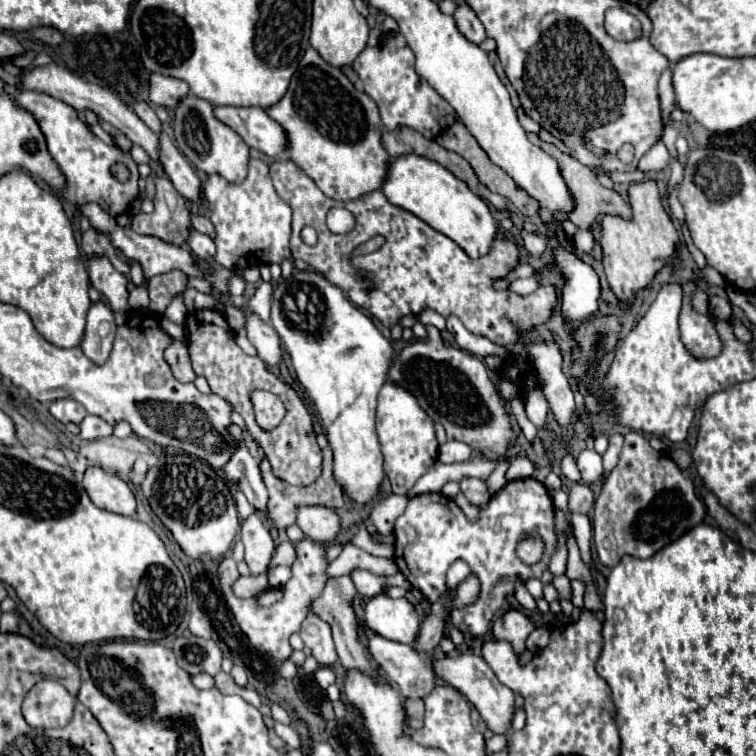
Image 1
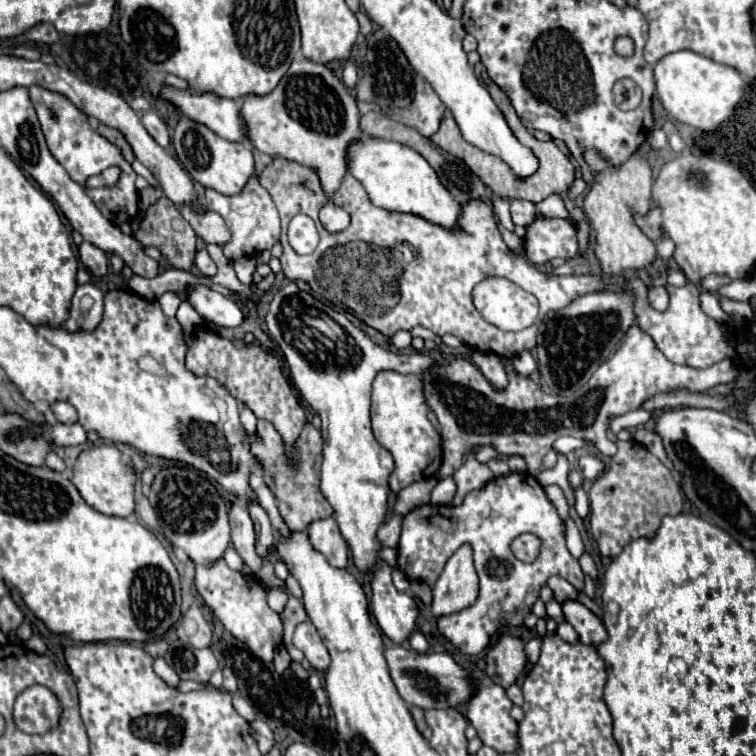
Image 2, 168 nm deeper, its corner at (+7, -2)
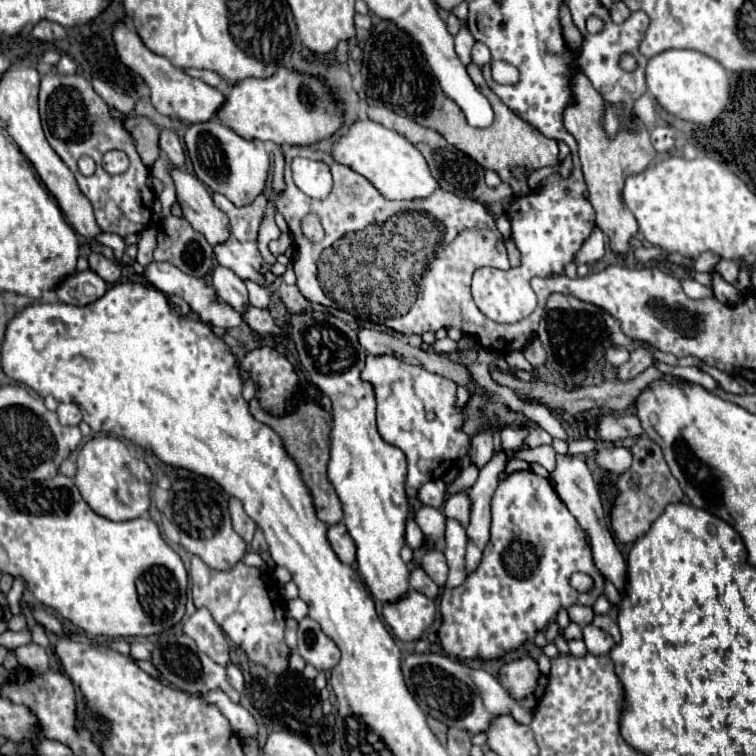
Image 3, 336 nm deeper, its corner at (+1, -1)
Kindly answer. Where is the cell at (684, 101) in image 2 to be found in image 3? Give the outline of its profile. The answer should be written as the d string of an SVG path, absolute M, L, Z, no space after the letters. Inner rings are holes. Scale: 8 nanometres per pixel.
M666 50L650 58L646 68L646 84L648 92L664 110L702 126L710 126L730 100L730 76L724 66L696 50Z

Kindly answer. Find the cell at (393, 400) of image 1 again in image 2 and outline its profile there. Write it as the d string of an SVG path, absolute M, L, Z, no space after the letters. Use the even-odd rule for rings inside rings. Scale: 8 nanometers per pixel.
M380 371L374 379L371 395L371 427L376 441L394 457L394 471L390 475L390 489L398 493L414 481L436 477L442 463L442 437L426 417L429 407L422 391L422 381L416 375L402 375L398 371Z

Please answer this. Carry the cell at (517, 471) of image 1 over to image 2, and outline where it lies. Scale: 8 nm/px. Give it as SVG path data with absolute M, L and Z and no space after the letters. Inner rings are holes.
M468 453L468 455L466 455L466 461L462 463L462 467L454 473L454 481L456 481L458 489L456 489L456 495L454 495L454 499L452 499L450 505L462 503L462 499L464 499L470 491L482 489L482 487L484 487L488 481L492 481L492 479L494 479L494 475L492 475L492 471L488 469L488 465L486 465L486 463L480 463L474 453Z

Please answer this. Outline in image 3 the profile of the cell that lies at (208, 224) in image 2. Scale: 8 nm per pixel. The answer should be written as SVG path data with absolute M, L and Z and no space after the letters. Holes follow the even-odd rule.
M228 238L226 242L214 244L214 254L222 266L228 266L236 274L240 274L242 280L254 280L258 284L264 284L264 276L258 272L262 256L256 248L256 242L242 244L234 238Z

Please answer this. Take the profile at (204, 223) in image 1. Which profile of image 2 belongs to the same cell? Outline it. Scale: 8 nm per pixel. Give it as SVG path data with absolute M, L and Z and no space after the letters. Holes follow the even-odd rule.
M206 245L206 249L208 249L210 257L214 259L214 263L218 265L218 273L212 277L212 283L220 283L220 285L224 285L224 287L228 287L232 291L238 291L240 295L248 297L250 295L250 287L248 285L242 285L238 281L238 277L234 273L234 267L232 267L230 259L224 257L222 249L218 245Z

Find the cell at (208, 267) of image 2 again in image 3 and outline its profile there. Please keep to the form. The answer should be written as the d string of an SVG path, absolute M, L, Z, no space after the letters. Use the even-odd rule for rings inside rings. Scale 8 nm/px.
M216 264L212 270L212 284L224 302L228 302L230 306L236 306L236 310L240 312L246 310L248 306L246 286L230 268Z

